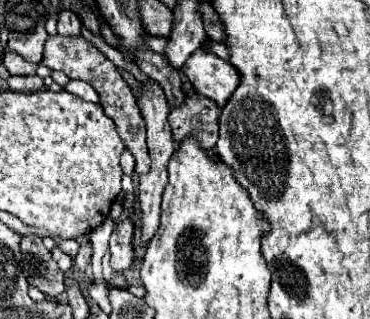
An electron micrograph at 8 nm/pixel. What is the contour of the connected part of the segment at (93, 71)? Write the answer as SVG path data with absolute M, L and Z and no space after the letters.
M49 36L49 40L45 42L45 54L41 64L45 64L51 70L61 70L65 72L69 78L73 80L83 80L87 84L91 84L95 88L95 92L101 98L101 108L103 112L113 120L123 144L131 150L131 154L137 160L135 172L137 174L147 174L149 172L149 152L147 152L147 144L145 144L145 124L143 124L143 116L139 112L139 106L135 102L135 96L131 92L131 88L127 86L127 82L121 78L121 74L117 72L115 64L109 62L93 44L89 44L83 36L77 38L69 38L69 36Z

